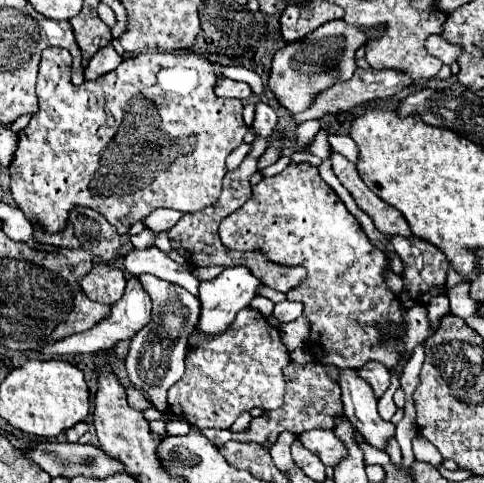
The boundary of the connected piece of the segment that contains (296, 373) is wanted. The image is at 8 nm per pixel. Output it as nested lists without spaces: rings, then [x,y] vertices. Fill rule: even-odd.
[[[289,362],[289,366],[283,370],[283,374],[287,380],[285,404],[281,408],[277,408],[275,412],[267,412],[267,416],[253,418],[247,430],[233,434],[233,440],[255,442],[265,448],[271,448],[281,430],[299,434],[299,432],[305,432],[311,428],[331,428],[331,424],[335,424],[335,416],[343,412],[343,404],[341,404],[339,384],[329,378],[327,370],[321,370],[321,366],[315,362],[305,364],[305,366]]]

